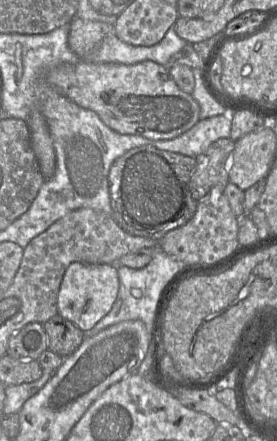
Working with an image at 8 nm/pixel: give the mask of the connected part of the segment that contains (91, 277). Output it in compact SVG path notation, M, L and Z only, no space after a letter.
M72 262L66 269L57 301L58 314L89 332L112 308L119 290L115 264Z

